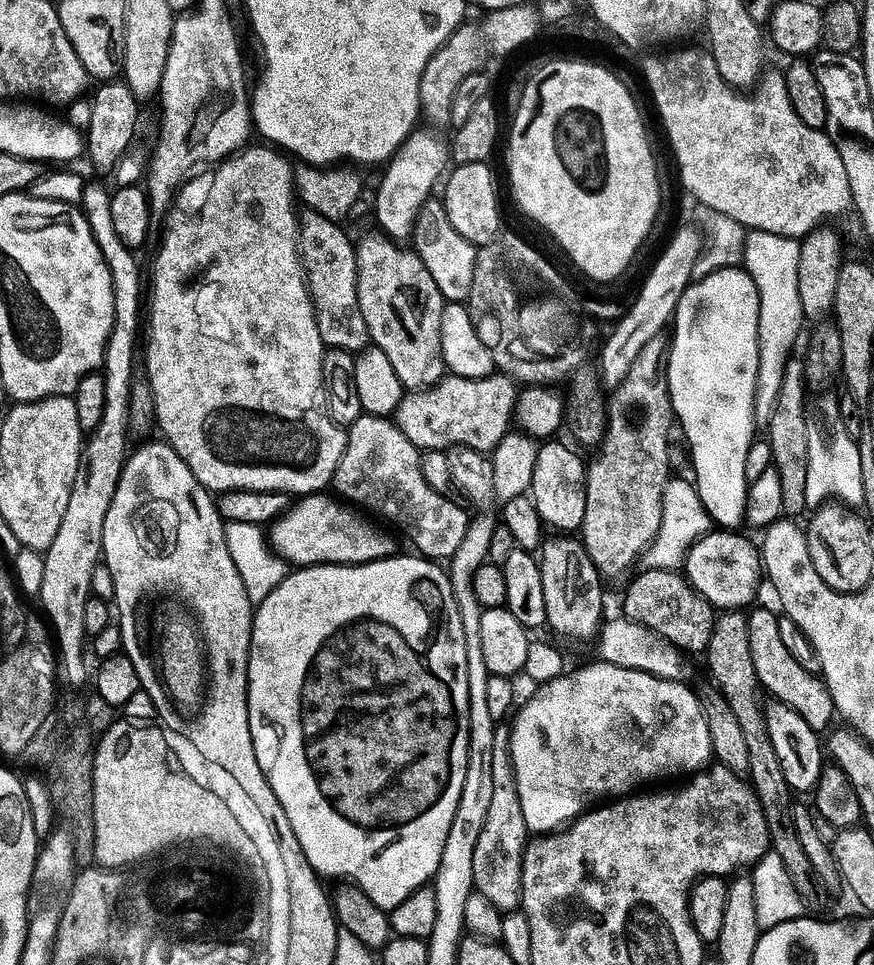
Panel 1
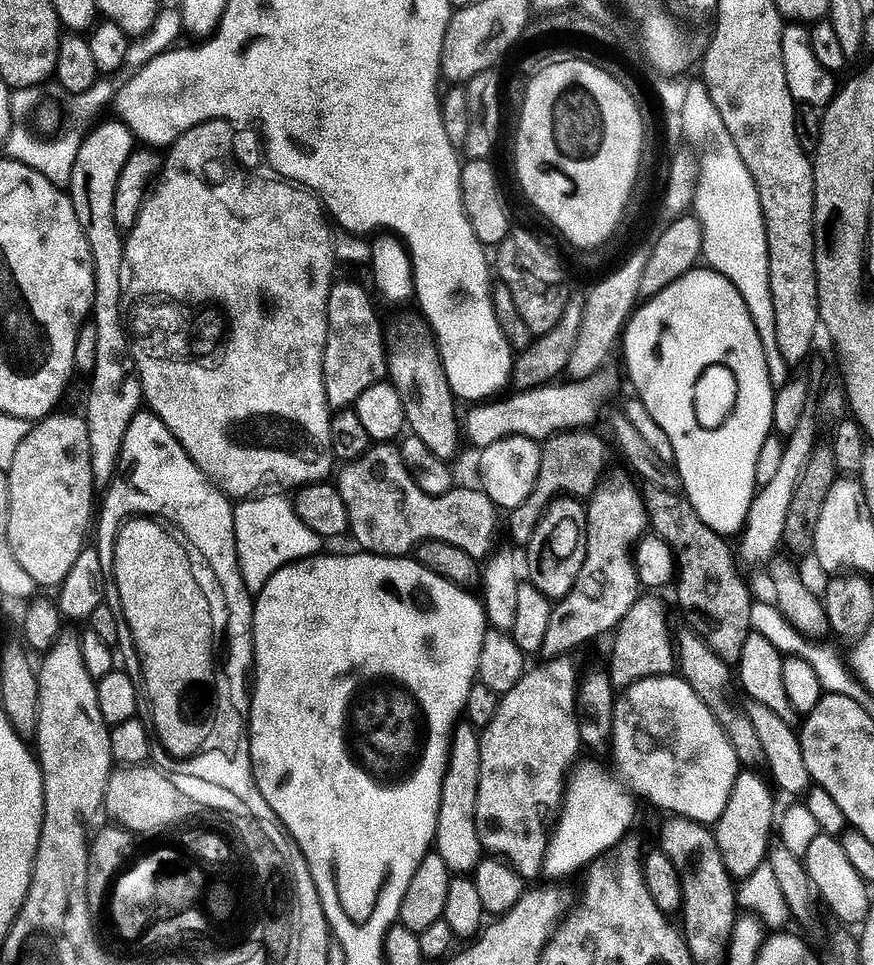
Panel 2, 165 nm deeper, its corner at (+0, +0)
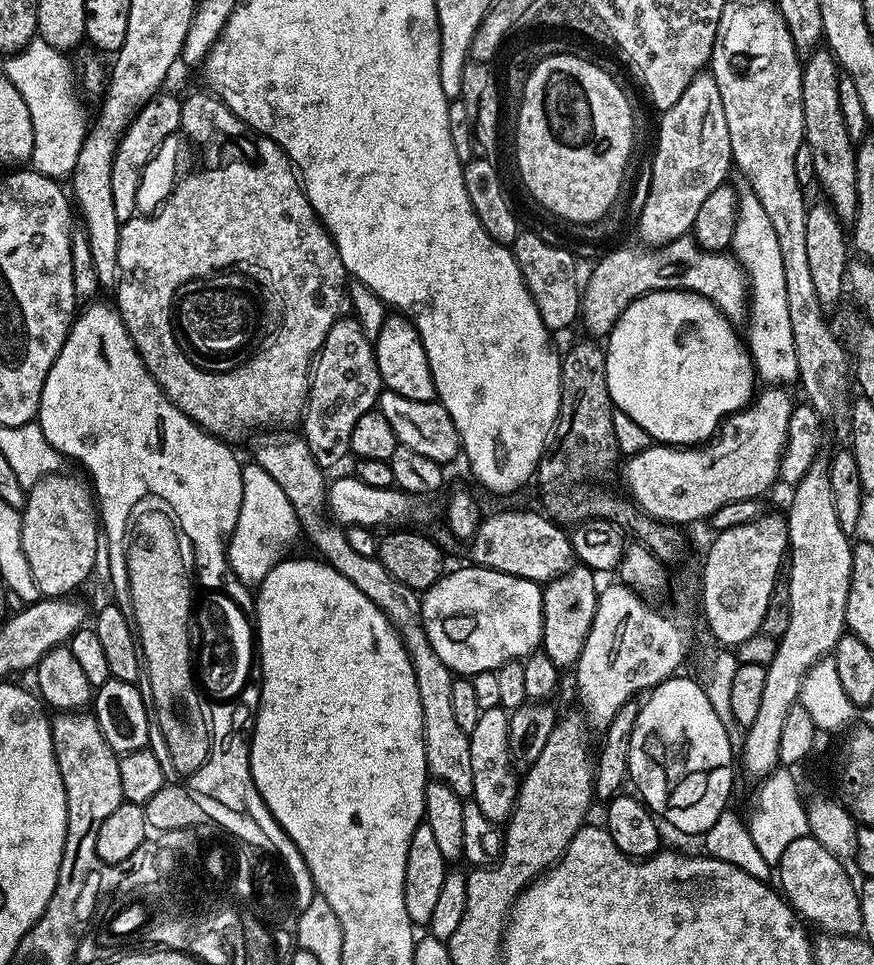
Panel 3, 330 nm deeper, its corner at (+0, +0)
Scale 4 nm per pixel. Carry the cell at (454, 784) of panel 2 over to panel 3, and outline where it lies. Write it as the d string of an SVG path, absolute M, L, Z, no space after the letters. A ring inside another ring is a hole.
M260 432L255 435L257 437L252 442L253 461L266 470L270 478L274 478L274 482L285 491L286 498L290 499L290 504L294 506L298 515L303 535L306 538L308 536L311 544L321 553L318 554L323 561L338 570L352 585L357 586L390 620L411 658L416 676L417 697L422 702L424 710L424 741L429 773L439 783L450 786L461 799L471 799L474 790L471 735L462 730L456 719L453 708L453 686L456 678L438 658L425 632L423 601L419 593L394 579L377 557L364 557L354 551L350 546L347 531L327 518L325 510L330 484L329 481L326 482L325 471L314 462L309 444L299 435L274 433Z

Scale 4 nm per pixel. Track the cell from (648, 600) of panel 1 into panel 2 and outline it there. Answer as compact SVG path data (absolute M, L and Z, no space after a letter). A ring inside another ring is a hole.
M646 594L637 600L632 610L614 632L612 644L612 668L607 669L612 687L623 690L643 680L671 676L677 671L677 647L670 634L665 606L654 596Z

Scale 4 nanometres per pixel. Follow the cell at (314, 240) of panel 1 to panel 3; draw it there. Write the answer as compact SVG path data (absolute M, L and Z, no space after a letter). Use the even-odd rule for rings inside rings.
M355 318L337 320L314 365L312 388L308 392L308 405L302 417L303 440L309 444L314 462L320 468L336 468L352 456L354 430L366 414L377 411L383 391L385 387L373 341L366 338Z

